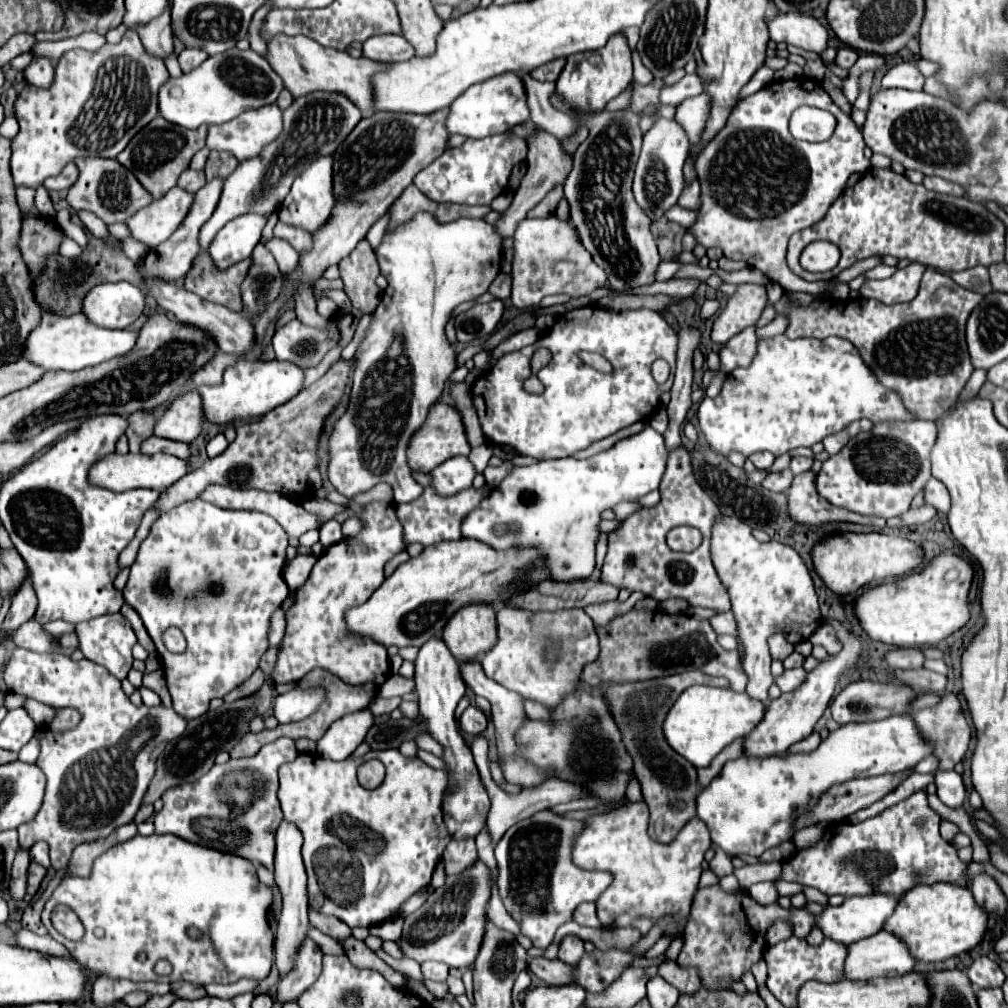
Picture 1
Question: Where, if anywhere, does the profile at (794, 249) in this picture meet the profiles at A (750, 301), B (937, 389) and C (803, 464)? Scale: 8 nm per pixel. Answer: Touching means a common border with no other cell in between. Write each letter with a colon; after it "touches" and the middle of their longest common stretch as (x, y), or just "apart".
A: apart
B: touches (938, 269)
C: apart

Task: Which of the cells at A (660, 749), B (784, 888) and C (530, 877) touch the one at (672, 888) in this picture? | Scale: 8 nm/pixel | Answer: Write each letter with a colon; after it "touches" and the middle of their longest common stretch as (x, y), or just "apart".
A: touches (648, 826)
B: apart
C: touches (590, 869)

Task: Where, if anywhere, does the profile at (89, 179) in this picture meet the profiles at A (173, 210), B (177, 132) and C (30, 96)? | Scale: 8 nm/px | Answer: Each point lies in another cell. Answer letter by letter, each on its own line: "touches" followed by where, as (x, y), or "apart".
A: touches (137, 211)
B: touches (135, 177)
C: touches (93, 156)

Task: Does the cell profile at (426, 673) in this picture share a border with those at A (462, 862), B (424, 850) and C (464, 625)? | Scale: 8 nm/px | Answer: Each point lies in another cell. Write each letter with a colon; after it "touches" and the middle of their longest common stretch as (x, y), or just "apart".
A: touches (462, 840)
B: touches (442, 819)
C: touches (448, 649)

